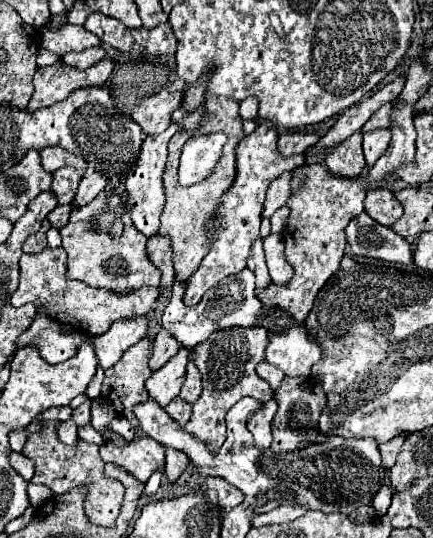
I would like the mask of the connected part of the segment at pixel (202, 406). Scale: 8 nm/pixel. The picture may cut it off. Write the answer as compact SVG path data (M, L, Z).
M228 328L216 330L206 342L196 346L194 362L202 374L202 396L196 400L192 408L192 416L184 430L198 440L202 440L212 454L220 450L226 438L226 412L244 396L252 396L258 400L270 400L274 396L270 384L258 376L256 366L264 360L264 350L268 346L268 330L266 328Z

